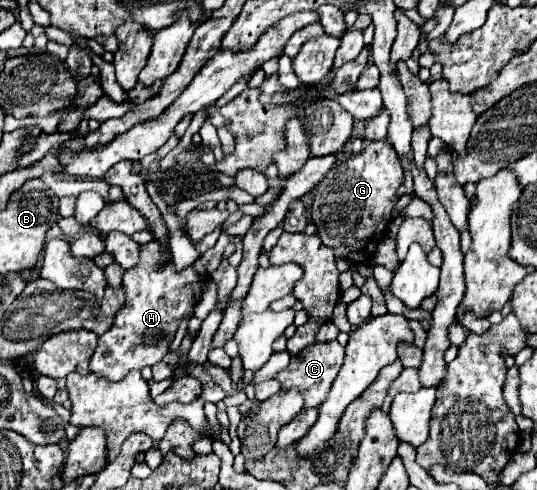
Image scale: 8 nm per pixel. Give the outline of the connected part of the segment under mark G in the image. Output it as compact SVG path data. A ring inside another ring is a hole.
M373 141L359 155L339 161L315 187L311 205L311 221L317 225L321 243L331 247L337 259L347 259L355 265L369 263L375 253L375 247L369 247L369 243L383 235L391 223L391 213L399 199L397 189L403 181L405 171L395 149L387 141Z

